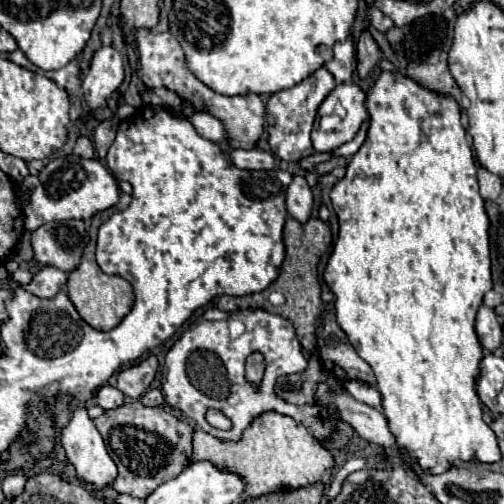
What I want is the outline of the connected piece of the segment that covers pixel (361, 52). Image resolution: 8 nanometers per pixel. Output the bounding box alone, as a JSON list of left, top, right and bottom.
[357,31,381,79]

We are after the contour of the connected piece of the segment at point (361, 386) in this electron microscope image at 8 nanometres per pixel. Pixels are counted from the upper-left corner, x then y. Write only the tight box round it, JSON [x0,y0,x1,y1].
[343,381,381,409]

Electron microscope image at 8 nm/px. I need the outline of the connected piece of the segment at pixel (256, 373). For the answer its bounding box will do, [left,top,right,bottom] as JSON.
[245,353,265,383]

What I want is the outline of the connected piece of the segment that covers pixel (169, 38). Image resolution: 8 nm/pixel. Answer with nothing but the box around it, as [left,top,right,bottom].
[135,29,265,149]

